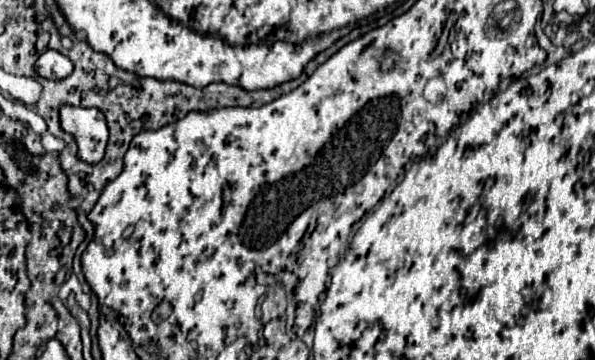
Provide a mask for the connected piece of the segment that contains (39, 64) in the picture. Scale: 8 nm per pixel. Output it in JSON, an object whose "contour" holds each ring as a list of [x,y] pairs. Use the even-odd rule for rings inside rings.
{"contour":[[[48,49],[36,61],[36,73],[44,79],[50,79],[50,81],[60,81],[60,79],[68,77],[72,73],[72,69],[74,69],[72,61],[60,51],[50,51]]]}

